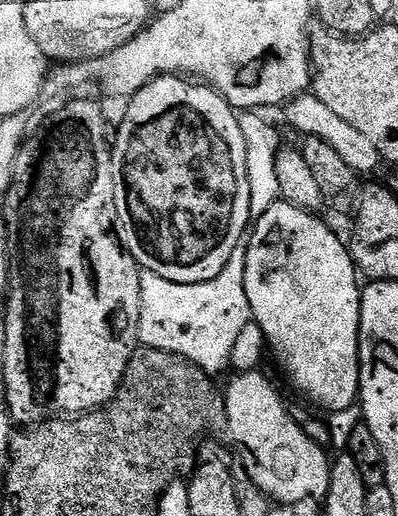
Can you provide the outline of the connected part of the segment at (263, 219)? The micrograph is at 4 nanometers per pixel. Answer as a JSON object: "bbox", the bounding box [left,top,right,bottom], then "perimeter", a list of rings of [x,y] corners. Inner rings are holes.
{"bbox":[245,202,363,412],"perimeter":[[[284,202],[273,204],[267,214],[256,217],[247,240],[245,289],[252,319],[263,330],[266,345],[285,367],[290,382],[319,407],[345,412],[358,403],[361,391],[359,326],[363,288],[357,285],[359,273],[346,241],[344,244],[319,217]]]}

